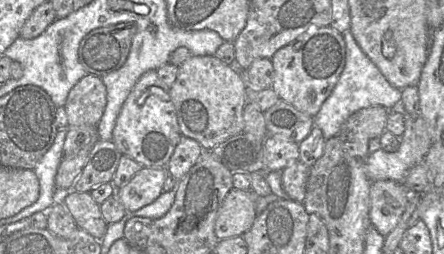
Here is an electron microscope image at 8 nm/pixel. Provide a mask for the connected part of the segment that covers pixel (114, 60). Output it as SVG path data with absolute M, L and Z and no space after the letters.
M124 22L92 31L79 45L81 65L99 77L118 70L127 60L135 34L136 26Z

